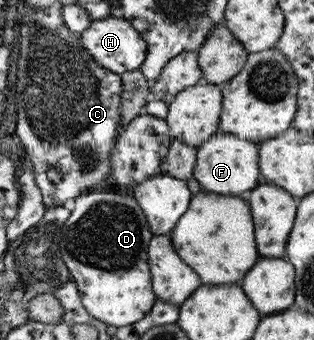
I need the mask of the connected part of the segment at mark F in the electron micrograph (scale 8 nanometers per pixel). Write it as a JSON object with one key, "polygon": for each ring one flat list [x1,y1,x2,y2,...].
{"polygon":[[218,131,210,140,197,147,197,165,193,177,200,183,201,190,216,195,247,196,258,185,258,147,231,133]]}

